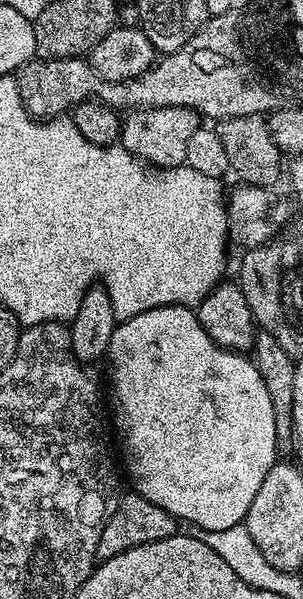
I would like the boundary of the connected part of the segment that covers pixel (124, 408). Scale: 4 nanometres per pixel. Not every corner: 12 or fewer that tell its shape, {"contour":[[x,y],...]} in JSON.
{"contour":[[193,307],[115,323],[133,491],[243,523],[280,455],[253,359]]}

